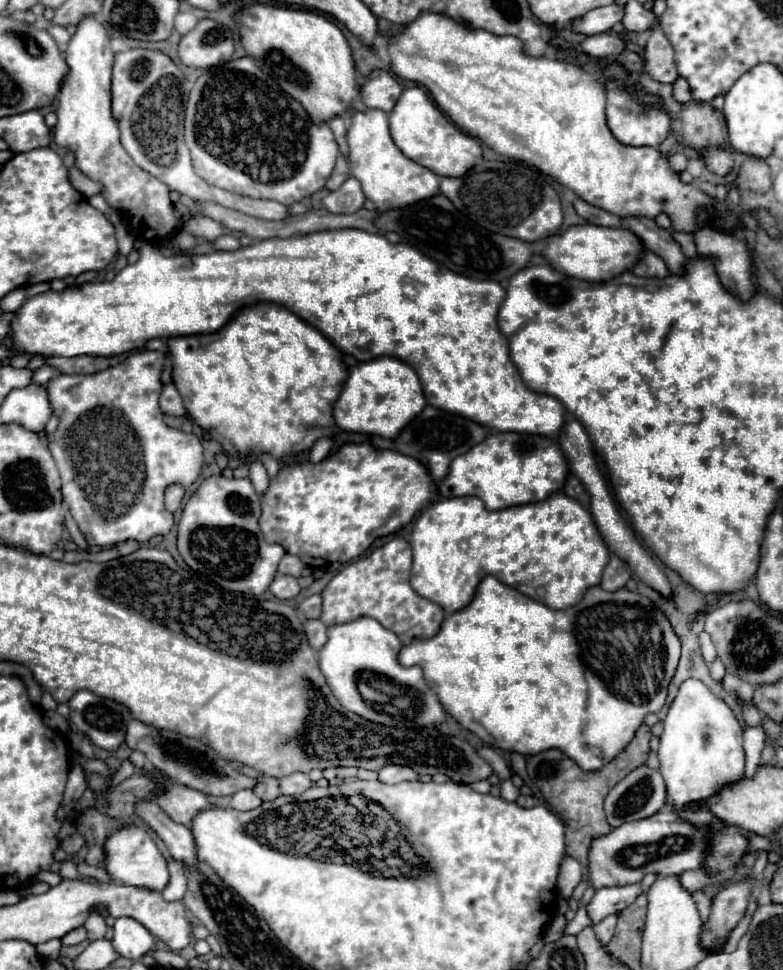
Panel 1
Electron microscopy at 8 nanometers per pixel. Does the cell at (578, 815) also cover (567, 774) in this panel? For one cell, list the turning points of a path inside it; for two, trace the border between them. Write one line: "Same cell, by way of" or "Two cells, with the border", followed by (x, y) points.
Same cell, by way of (568, 796)

